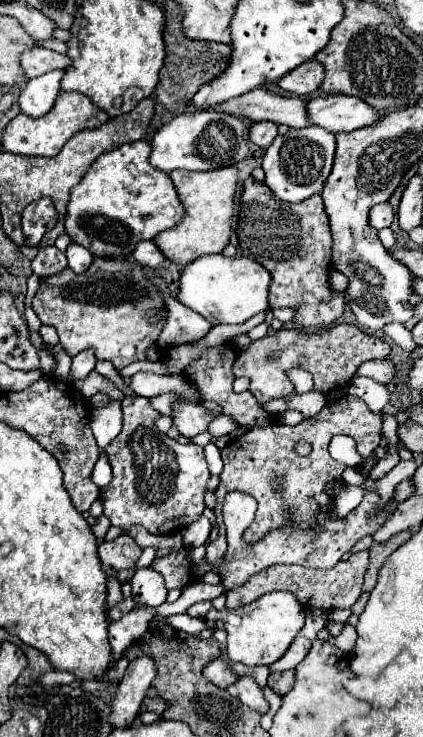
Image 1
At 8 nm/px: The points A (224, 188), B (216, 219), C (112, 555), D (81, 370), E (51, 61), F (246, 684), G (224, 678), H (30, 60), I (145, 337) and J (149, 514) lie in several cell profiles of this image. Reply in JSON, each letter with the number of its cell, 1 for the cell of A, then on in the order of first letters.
{"A":1,"B":1,"C":2,"D":3,"E":4,"F":5,"G":6,"H":4,"I":7,"J":8}

